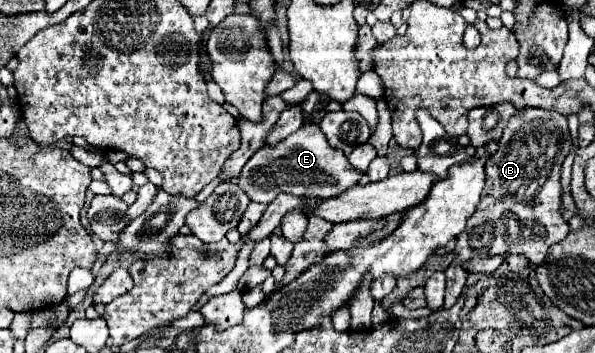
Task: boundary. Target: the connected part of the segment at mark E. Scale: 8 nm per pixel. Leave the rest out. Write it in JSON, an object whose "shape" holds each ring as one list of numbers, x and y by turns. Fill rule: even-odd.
{"shape":[[303,124,297,132,287,136,275,146,259,148,239,174,239,186,247,190,247,196,253,202,269,204,279,192,307,196,307,198,331,198,343,190,355,186,361,174,355,170,345,154,333,148,323,136,319,124]]}

